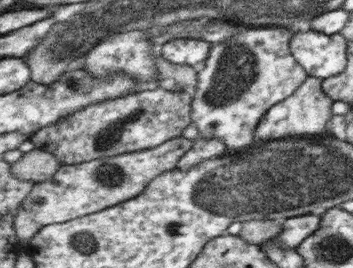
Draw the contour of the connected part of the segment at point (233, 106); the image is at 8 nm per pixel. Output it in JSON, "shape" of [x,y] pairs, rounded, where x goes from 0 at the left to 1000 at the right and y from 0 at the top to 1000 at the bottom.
{"shape":[[[683,108],[654,146],[598,179],[592,220],[561,272],[547,366],[547,448],[569,511],[632,526],[643,563],[671,563],[720,530],[722,485],[756,410],[813,369],[875,287],[822,183],[827,134],[819,108]]]}

